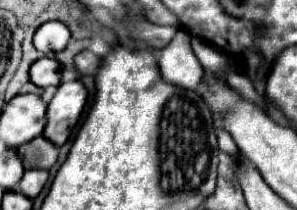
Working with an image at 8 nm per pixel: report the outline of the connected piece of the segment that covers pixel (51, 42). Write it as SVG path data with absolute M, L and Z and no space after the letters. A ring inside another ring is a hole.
M50 20L42 24L34 36L34 46L44 54L54 54L66 48L70 40L70 30L60 20Z

